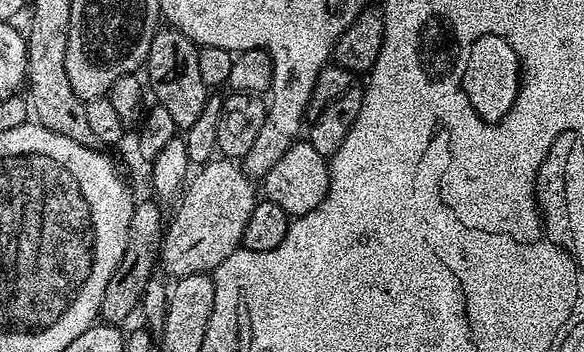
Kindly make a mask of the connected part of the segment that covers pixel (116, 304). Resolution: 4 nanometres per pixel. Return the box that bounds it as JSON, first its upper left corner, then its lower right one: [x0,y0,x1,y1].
[99,203,166,325]

